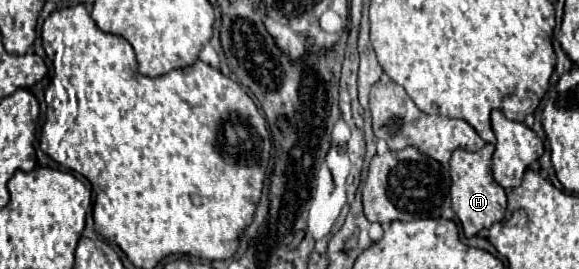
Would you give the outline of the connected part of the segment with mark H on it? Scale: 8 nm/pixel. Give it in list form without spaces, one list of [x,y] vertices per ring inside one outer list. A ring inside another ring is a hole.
[[[485,144],[479,152],[467,152],[467,150],[455,150],[449,162],[449,172],[451,172],[451,202],[453,202],[453,212],[457,214],[465,238],[477,236],[481,230],[491,228],[491,224],[501,222],[507,212],[507,198],[505,190],[493,180],[491,176],[491,156],[493,156],[493,146]]]

